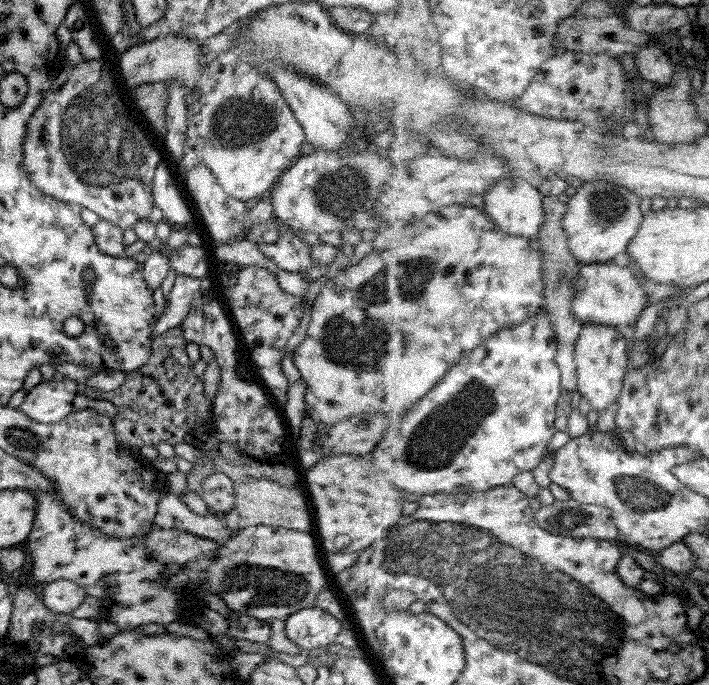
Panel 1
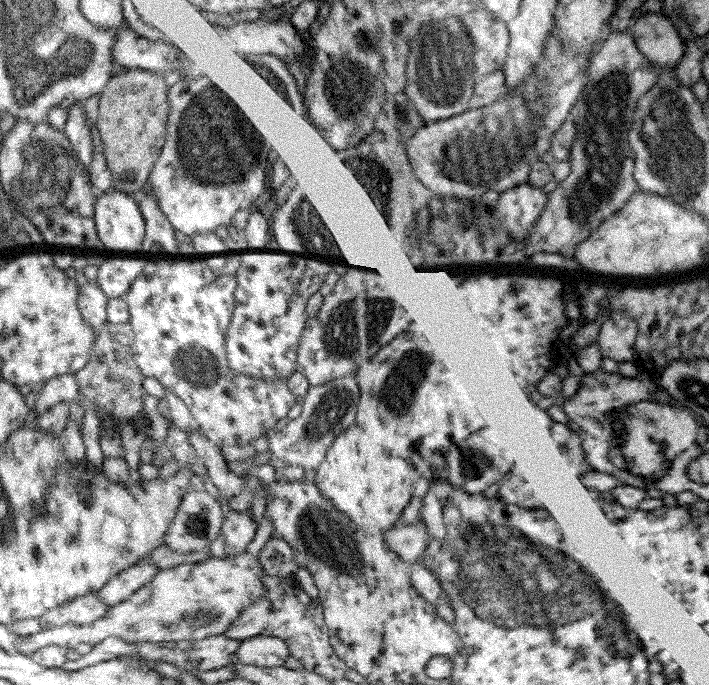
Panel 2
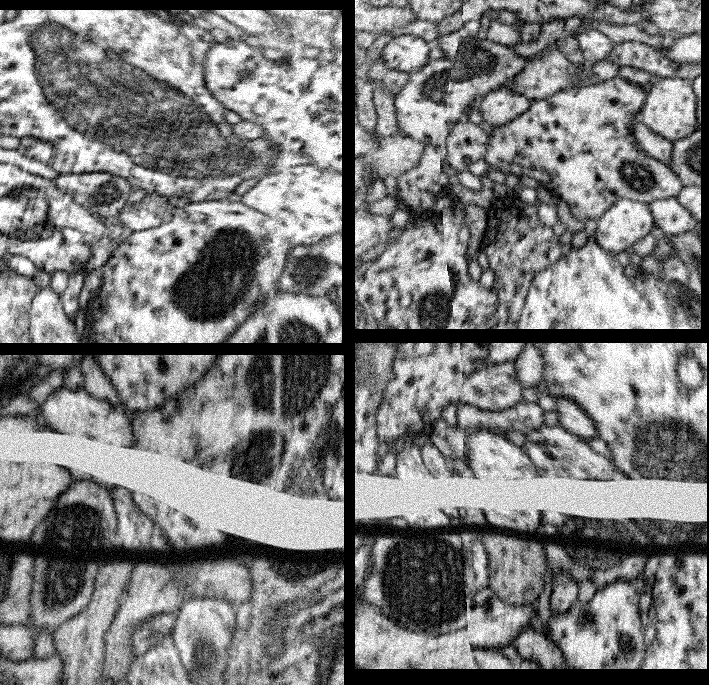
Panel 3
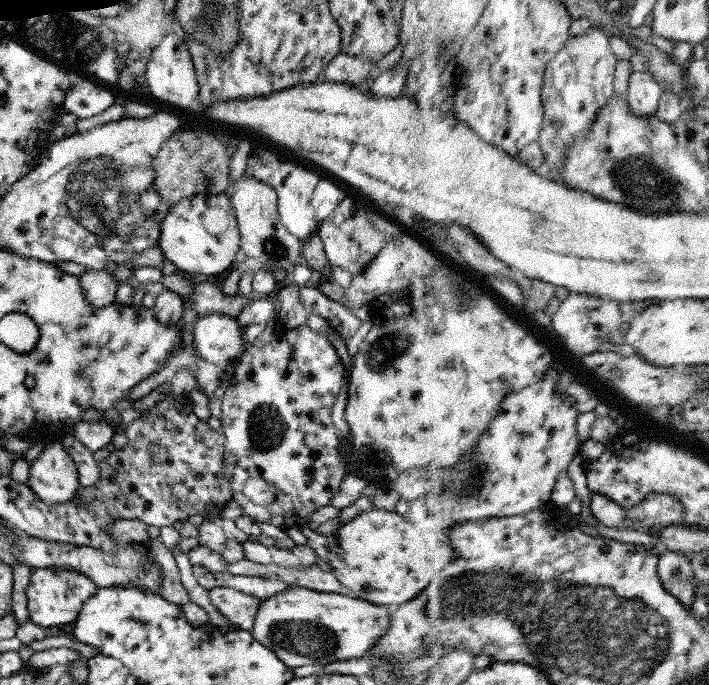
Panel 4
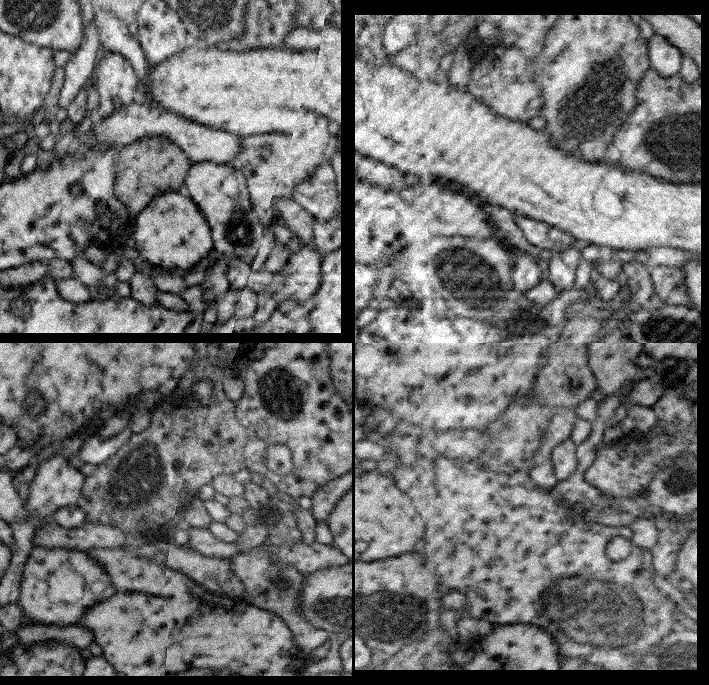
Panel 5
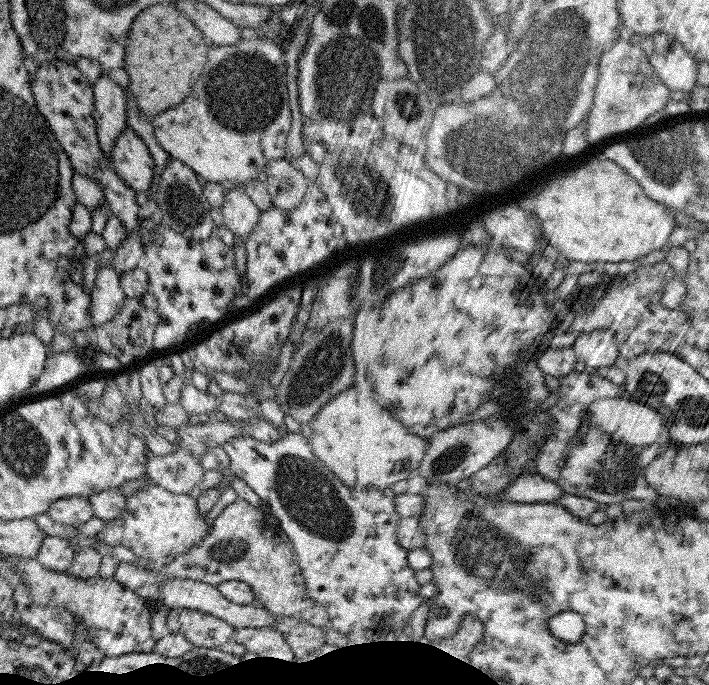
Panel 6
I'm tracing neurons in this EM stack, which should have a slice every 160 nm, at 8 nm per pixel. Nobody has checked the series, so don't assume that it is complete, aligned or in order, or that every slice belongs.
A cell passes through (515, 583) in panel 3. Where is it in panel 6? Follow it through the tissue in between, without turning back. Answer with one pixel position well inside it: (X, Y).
(165, 50)

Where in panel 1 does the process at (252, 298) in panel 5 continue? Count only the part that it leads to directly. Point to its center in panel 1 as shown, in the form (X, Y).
(180, 295)

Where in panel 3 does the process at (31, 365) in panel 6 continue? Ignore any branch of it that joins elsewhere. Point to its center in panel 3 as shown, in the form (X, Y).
(619, 228)

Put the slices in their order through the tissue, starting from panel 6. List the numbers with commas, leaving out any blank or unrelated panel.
6, 2, 3, 1, 4, 5

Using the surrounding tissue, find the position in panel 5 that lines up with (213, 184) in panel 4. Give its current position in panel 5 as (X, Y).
(181, 185)

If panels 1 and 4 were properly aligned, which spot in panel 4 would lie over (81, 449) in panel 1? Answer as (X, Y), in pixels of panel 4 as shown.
(96, 529)

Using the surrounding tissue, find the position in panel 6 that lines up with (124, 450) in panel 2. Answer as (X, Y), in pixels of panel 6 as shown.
(127, 385)

